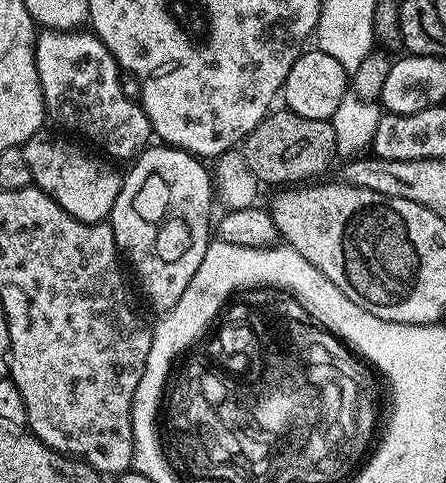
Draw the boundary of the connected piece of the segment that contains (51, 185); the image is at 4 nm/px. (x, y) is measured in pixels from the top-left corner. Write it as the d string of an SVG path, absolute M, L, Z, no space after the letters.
M36 136L28 140L24 150L31 168L31 181L39 189L51 195L69 216L82 222L101 222L110 215L117 200L123 179L106 161L86 158L75 146L67 142L54 142L51 138Z

